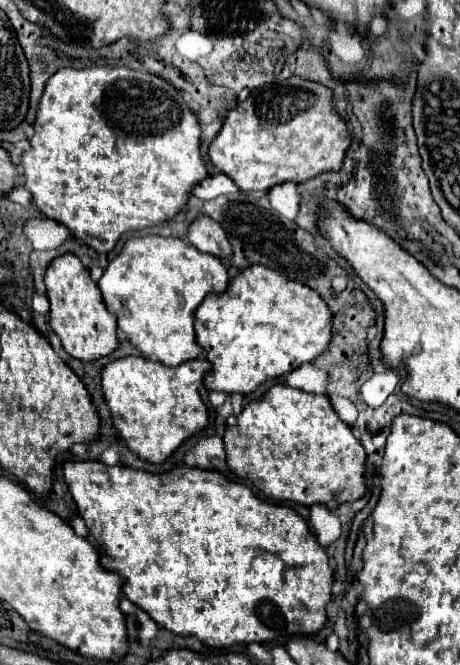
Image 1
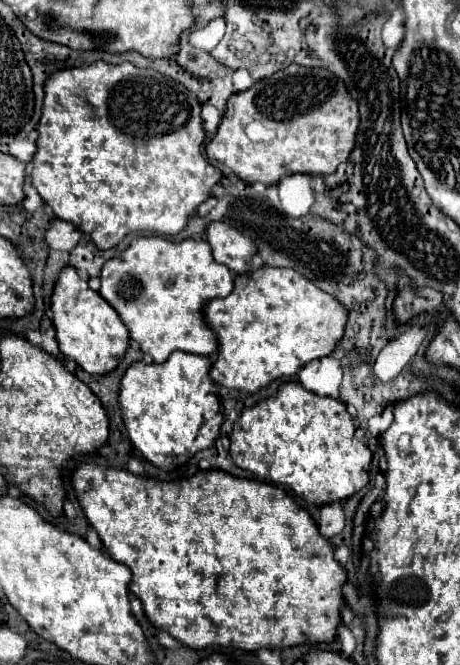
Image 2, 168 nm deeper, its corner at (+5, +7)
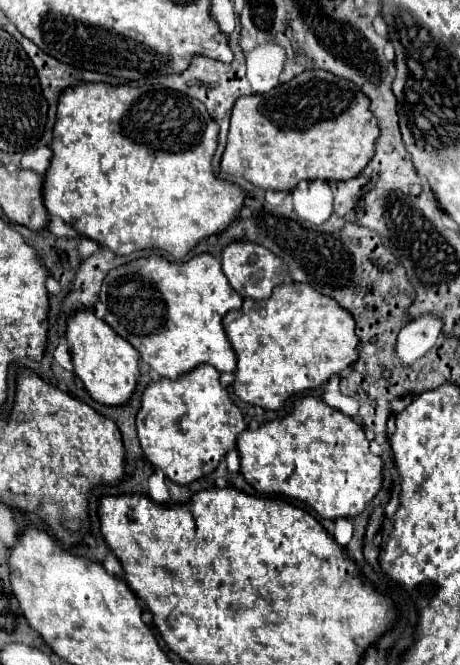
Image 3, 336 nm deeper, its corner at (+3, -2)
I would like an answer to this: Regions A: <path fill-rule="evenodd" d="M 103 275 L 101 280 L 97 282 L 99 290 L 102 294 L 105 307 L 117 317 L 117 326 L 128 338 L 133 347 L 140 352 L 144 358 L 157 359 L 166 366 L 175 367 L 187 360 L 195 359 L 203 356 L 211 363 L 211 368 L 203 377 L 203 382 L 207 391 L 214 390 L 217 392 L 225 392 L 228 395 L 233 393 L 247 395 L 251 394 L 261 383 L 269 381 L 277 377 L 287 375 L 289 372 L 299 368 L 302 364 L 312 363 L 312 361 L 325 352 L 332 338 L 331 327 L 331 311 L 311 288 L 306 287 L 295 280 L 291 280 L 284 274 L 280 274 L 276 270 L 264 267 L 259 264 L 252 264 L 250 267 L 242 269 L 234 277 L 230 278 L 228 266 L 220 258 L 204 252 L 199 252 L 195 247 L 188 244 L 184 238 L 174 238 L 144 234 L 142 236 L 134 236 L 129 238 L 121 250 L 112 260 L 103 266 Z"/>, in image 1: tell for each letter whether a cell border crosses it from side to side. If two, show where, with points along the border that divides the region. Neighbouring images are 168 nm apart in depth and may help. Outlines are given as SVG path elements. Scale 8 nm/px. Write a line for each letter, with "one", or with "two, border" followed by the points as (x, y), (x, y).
A: two, border (230, 278), (223, 291), (209, 293), (193, 312), (194, 336), (203, 355)

